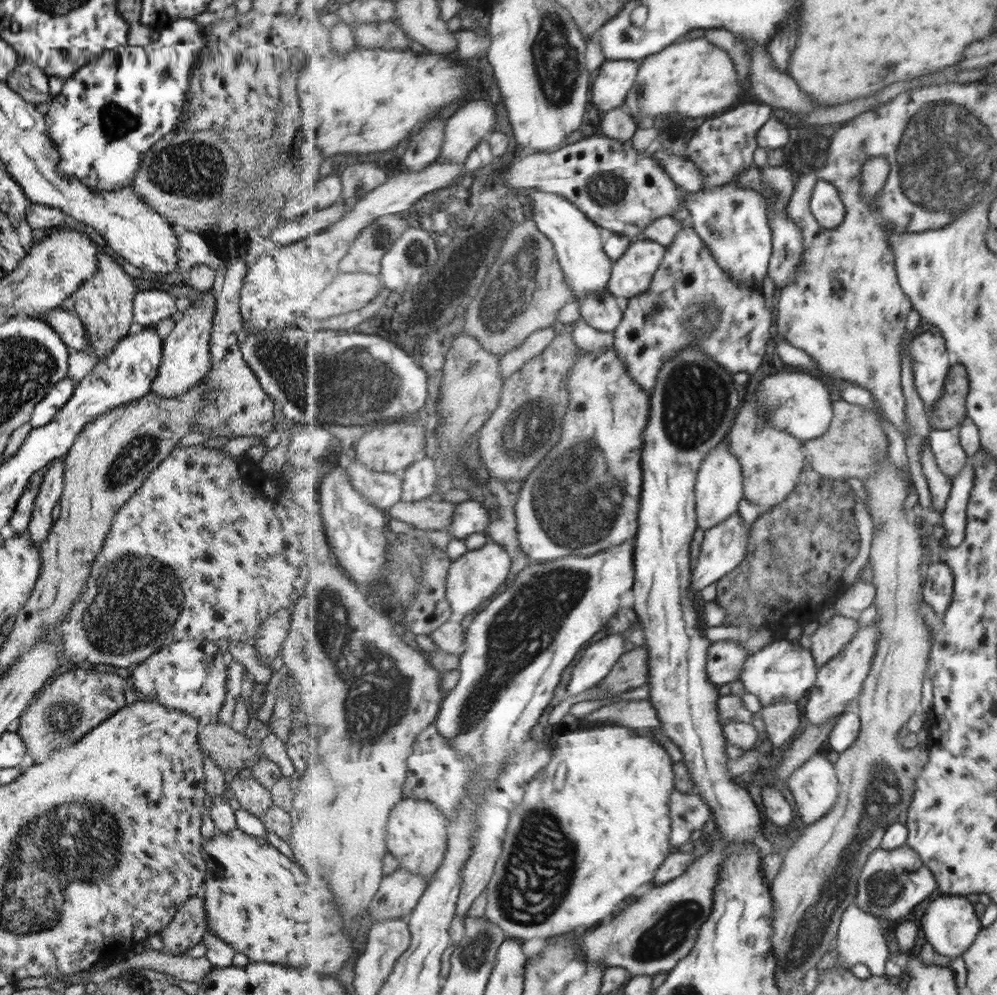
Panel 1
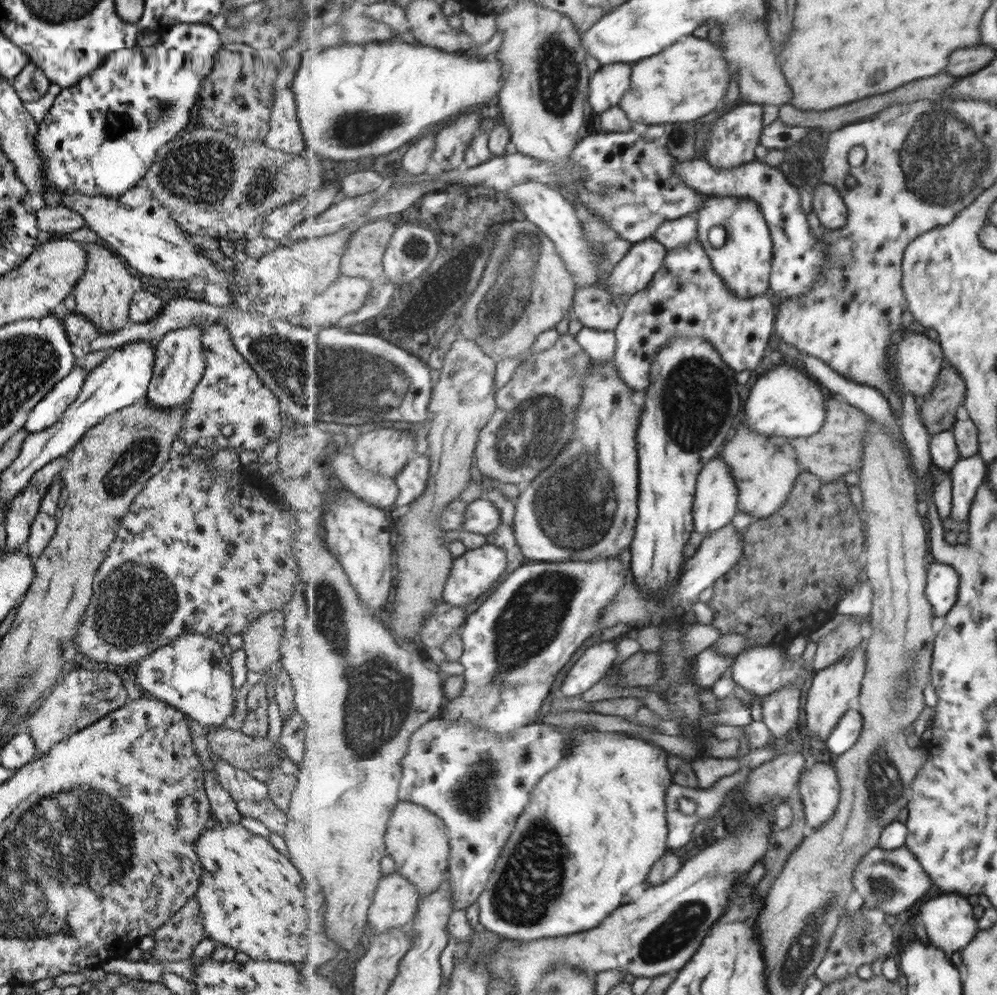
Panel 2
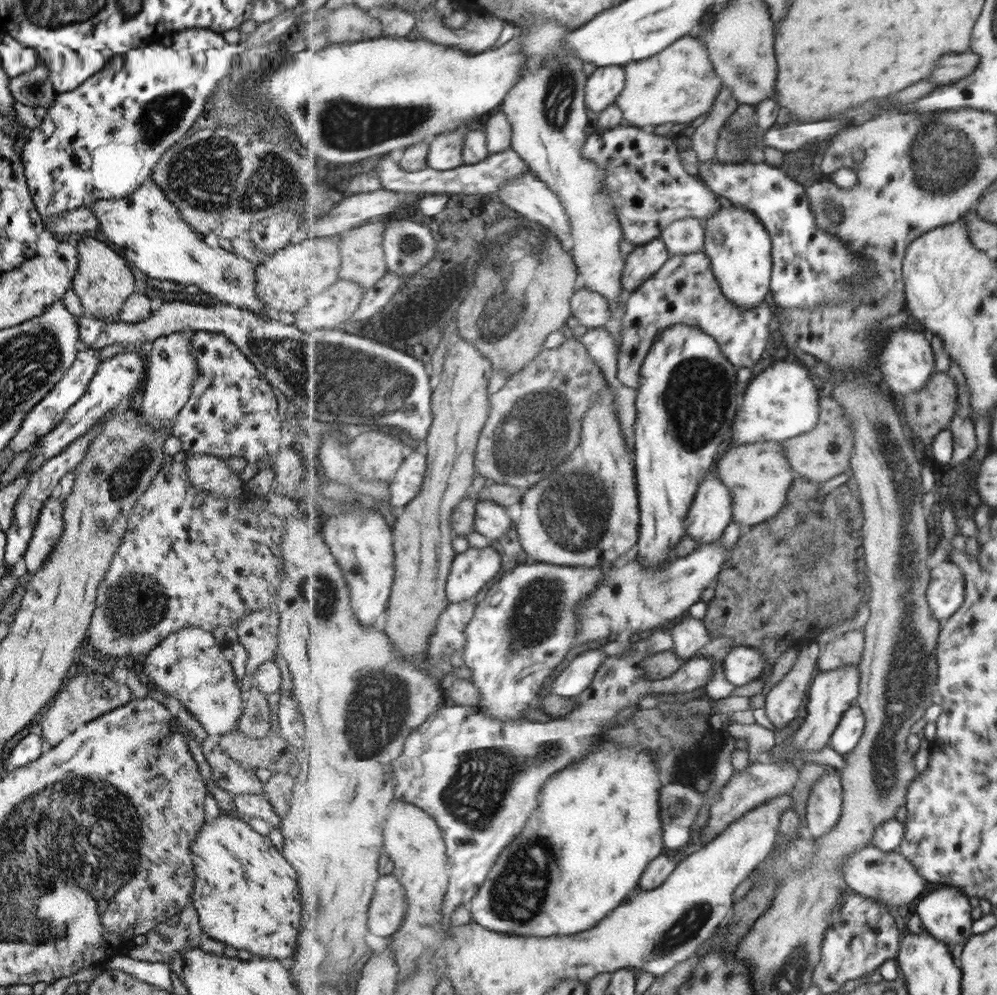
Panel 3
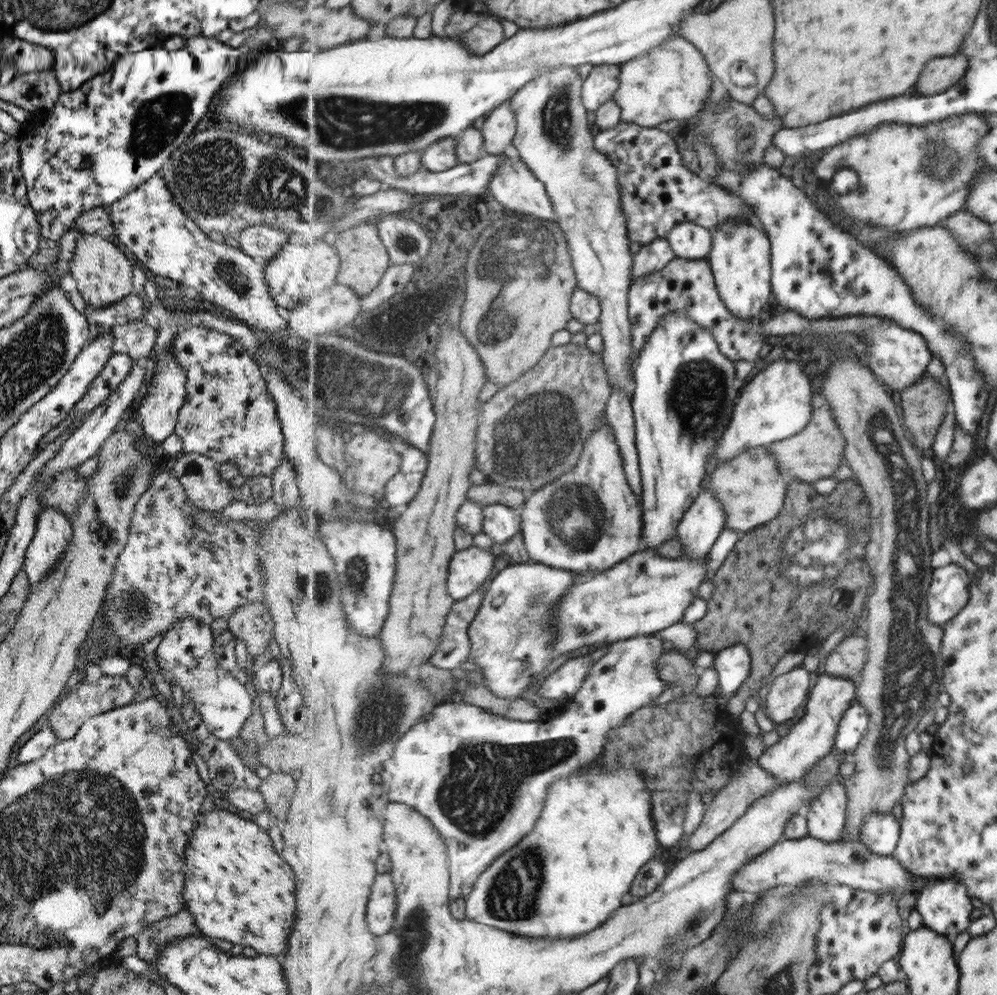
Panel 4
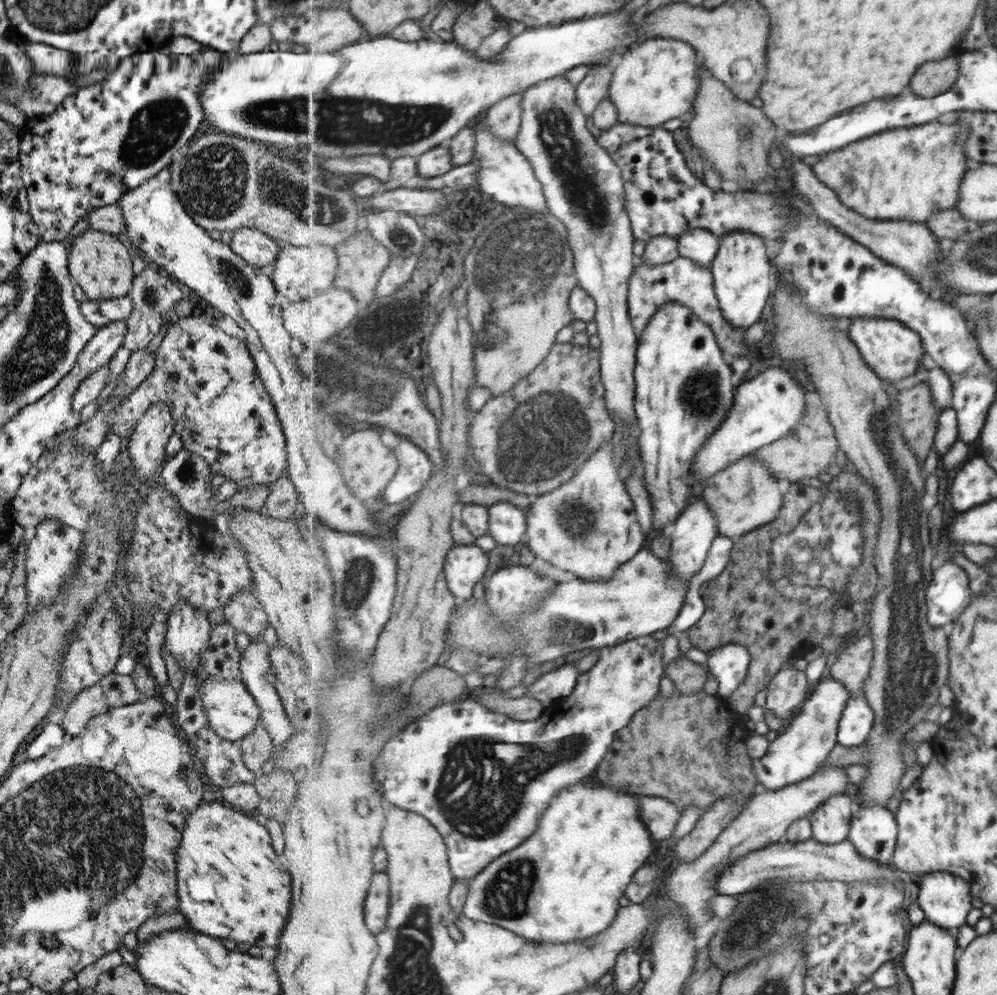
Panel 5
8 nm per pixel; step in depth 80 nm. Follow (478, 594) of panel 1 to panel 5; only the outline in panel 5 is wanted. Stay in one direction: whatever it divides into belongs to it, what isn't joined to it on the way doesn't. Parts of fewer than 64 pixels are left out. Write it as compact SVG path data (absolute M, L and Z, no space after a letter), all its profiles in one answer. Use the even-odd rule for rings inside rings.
M455 545L447 555L446 579L451 592L458 600L467 601L473 596L477 582L489 570L489 554L475 545Z

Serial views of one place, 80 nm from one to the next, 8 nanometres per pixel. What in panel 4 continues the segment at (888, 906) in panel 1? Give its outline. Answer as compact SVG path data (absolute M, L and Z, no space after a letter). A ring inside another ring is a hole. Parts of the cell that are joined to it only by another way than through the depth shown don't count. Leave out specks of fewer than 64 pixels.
M807 835L795 840L784 838L755 860L750 860L733 878L731 892L750 896L767 892L780 884L799 886L807 879L817 879L820 883L838 882L867 893L895 893L899 896L903 892L911 891L913 876L897 857L875 854L861 840L826 843Z

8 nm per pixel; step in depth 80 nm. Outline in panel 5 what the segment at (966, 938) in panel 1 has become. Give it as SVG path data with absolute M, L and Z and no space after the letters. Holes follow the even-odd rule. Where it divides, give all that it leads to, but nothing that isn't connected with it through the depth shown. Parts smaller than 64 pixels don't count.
M947 872L925 873L920 883L918 902L926 921L956 931L967 925L975 902L971 902L971 884Z

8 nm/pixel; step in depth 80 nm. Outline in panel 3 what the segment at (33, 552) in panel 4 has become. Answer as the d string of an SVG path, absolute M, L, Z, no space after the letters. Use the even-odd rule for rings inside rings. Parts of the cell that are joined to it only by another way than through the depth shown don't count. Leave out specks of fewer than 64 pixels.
M56 493L47 497L39 509L28 547L21 556L21 566L31 576L46 560L50 550L59 542L63 532L63 503L56 498Z

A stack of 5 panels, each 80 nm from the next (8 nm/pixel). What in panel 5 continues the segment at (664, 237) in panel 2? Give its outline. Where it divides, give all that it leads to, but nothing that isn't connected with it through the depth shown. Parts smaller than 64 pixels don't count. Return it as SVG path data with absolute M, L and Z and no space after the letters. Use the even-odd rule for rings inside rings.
M706 228L686 230L676 237L680 256L690 258L705 268L712 268L720 247L720 237Z

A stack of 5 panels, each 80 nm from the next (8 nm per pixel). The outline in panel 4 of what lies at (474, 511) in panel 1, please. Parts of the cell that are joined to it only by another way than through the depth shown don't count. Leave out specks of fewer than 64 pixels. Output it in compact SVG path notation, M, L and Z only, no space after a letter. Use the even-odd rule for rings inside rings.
M501 503L486 505L483 528L493 543L505 544L522 532L522 517L517 518L511 507Z

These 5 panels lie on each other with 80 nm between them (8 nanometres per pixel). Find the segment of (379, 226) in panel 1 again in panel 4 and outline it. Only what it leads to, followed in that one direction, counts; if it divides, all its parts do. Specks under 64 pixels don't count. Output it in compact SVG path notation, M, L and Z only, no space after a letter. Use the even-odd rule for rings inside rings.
M373 221L353 227L337 235L336 249L341 256L341 268L338 274L338 282L353 286L359 290L359 294L369 294L373 288L377 288L379 280L383 278L385 270L392 265L390 254L384 242L378 234L377 226Z

